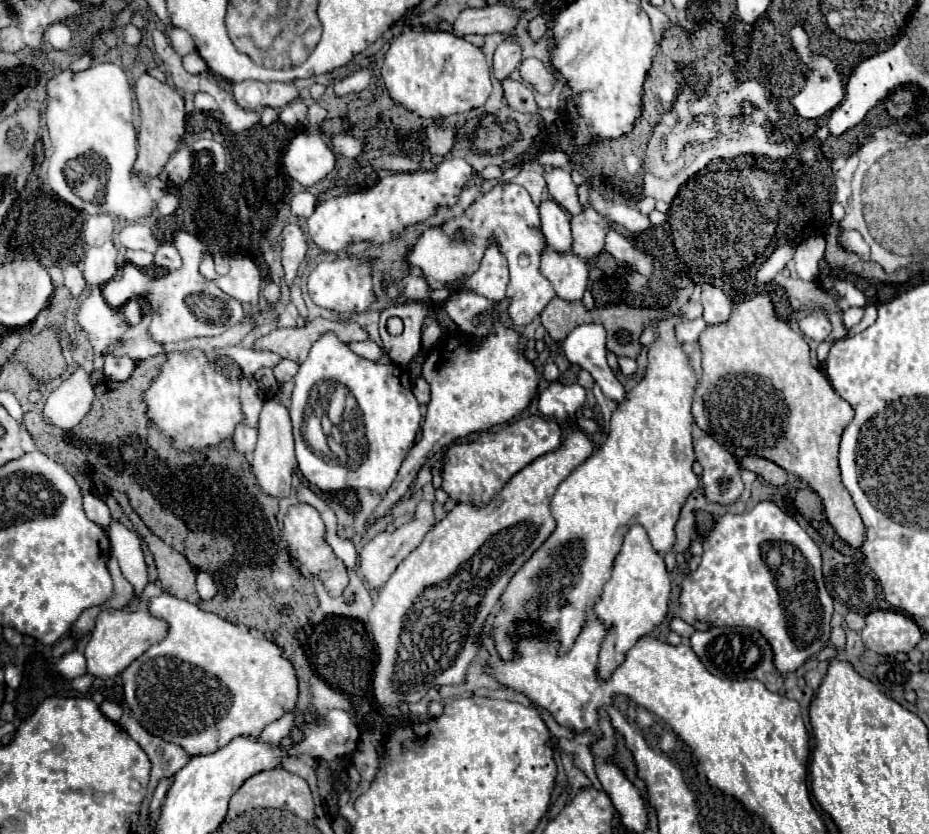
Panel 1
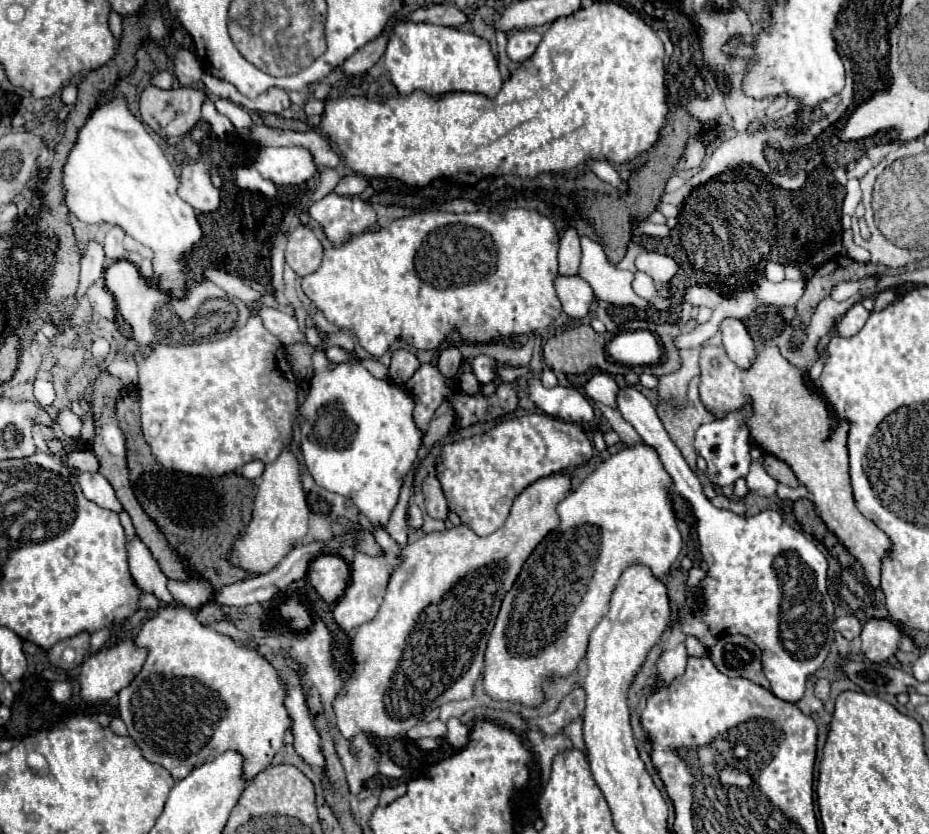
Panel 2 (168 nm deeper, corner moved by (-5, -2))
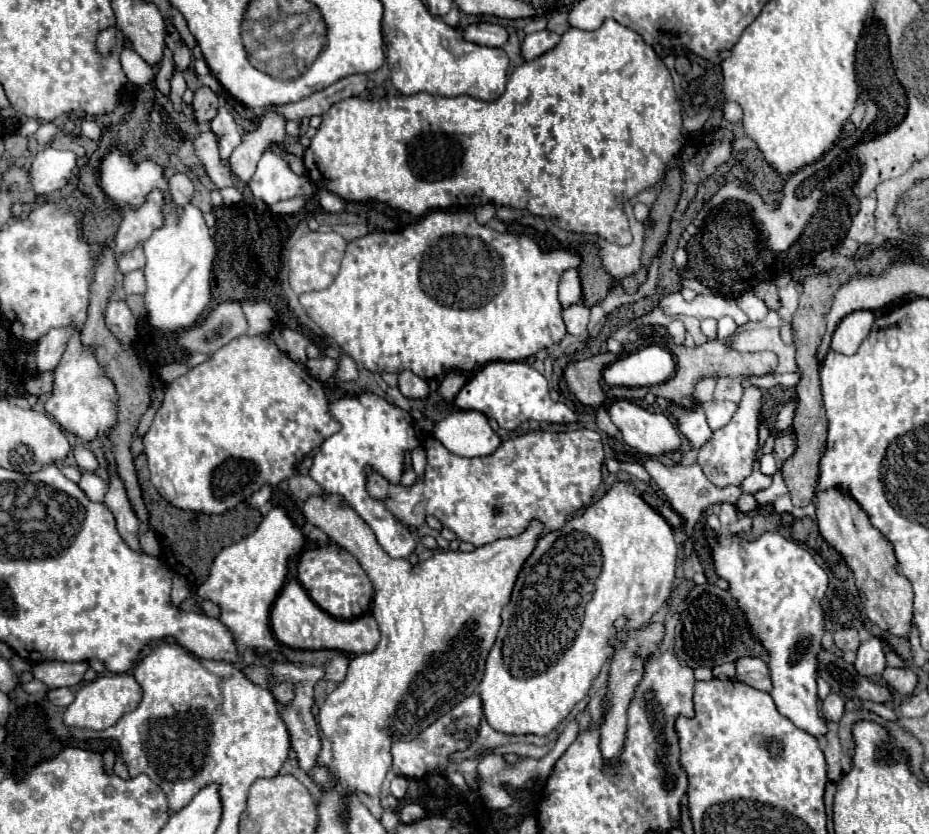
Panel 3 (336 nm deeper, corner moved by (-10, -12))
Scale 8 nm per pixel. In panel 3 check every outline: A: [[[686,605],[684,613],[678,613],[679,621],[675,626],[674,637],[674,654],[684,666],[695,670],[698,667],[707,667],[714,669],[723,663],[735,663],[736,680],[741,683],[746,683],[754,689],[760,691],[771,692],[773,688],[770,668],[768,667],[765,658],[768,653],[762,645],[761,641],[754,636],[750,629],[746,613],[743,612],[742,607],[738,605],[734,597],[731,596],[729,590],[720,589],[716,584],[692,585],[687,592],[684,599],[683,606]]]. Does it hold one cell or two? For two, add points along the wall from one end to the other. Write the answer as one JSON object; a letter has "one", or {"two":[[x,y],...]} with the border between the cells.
{"A":{"two":[[764,658],[746,656],[740,657],[734,662]]}}

